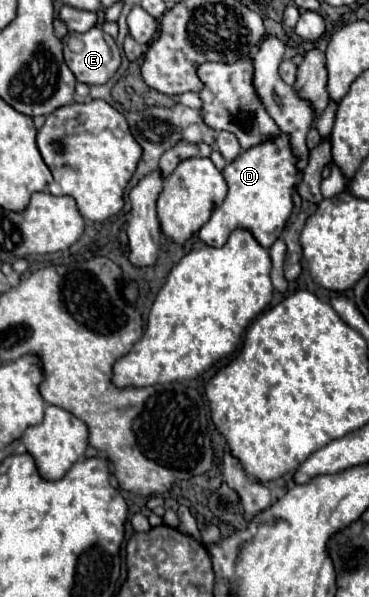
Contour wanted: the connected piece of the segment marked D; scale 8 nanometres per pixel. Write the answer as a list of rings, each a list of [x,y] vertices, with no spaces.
[[[281,133],[243,151],[235,161],[225,165],[223,177],[229,185],[229,193],[213,211],[211,219],[201,227],[199,239],[205,245],[221,247],[227,243],[231,231],[241,227],[249,229],[253,237],[269,249],[281,237],[283,227],[293,213],[293,193],[303,179],[303,171],[297,167],[297,157],[291,147],[291,137]]]

